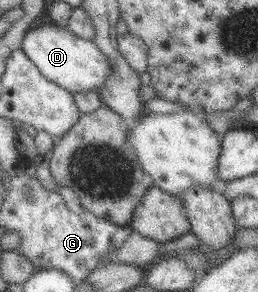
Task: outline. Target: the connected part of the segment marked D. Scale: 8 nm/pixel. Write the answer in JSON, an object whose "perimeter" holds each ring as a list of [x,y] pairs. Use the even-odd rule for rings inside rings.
{"perimeter":[[[51,23],[37,25],[24,34],[20,48],[43,77],[72,94],[98,91],[110,75],[110,62],[101,49],[92,40],[76,37],[65,27],[60,29]]]}

